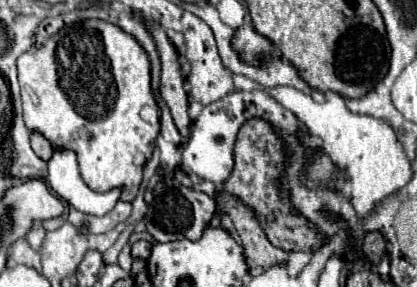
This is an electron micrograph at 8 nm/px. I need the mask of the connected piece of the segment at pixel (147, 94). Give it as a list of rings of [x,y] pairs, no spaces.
[[[78,20],[78,22],[70,24],[70,28],[62,28],[58,34],[50,36],[40,48],[30,50],[30,52],[26,52],[26,54],[22,54],[18,58],[18,82],[20,82],[20,88],[22,88],[22,104],[24,104],[26,128],[30,132],[38,132],[44,138],[48,138],[50,144],[56,150],[68,148],[68,150],[76,152],[78,164],[80,164],[80,176],[94,192],[108,192],[112,188],[118,188],[122,192],[120,200],[132,202],[136,198],[138,186],[142,182],[142,166],[152,156],[154,140],[160,134],[160,108],[158,108],[158,104],[154,100],[154,94],[152,94],[152,88],[150,88],[150,58],[144,52],[144,48],[138,44],[138,40],[134,36],[126,34],[122,28],[110,24],[110,22],[104,22],[104,20]]]

